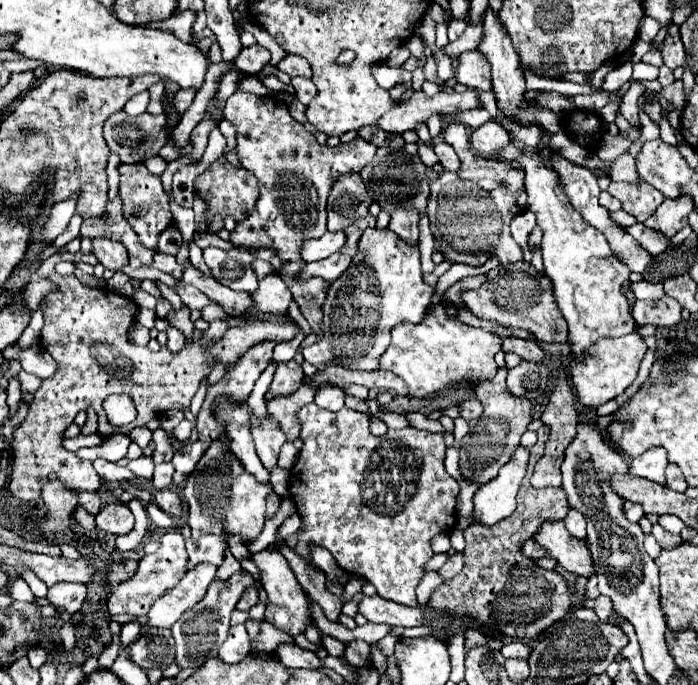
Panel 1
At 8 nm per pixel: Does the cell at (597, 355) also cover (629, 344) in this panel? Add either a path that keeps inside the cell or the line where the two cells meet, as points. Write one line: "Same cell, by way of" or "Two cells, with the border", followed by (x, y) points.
Same cell, by way of (615, 351)

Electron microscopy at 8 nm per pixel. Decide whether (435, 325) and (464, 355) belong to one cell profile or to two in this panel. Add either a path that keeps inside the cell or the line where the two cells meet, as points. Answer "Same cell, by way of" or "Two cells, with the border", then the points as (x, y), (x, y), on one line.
Same cell, by way of (451, 340)

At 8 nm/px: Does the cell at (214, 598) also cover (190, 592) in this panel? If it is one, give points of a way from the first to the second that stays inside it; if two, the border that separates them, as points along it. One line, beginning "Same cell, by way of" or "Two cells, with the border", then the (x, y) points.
Two cells, with the border (169, 629), (179, 620), (179, 617), (185, 614), (187, 609), (191, 609), (191, 607), (194, 607), (203, 599), (209, 585), (216, 578)

